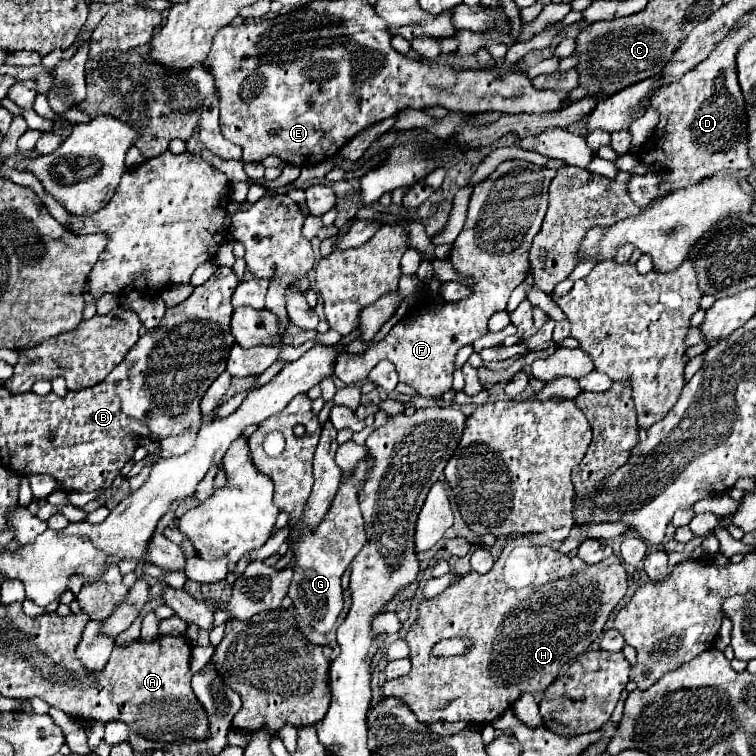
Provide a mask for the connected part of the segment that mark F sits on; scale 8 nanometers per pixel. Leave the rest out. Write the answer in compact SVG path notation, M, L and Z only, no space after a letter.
M507 160L481 184L473 188L469 200L467 222L453 242L449 260L459 276L471 278L467 284L471 296L459 302L445 302L439 310L429 310L433 294L421 290L421 310L403 322L397 322L383 342L373 344L363 354L343 352L335 364L335 376L345 384L363 382L381 362L391 360L399 372L399 380L413 386L419 396L441 398L451 388L453 360L459 348L473 344L487 334L487 322L495 312L507 308L511 292L527 278L529 248L541 228L547 210L547 190L557 172L535 166L525 160Z

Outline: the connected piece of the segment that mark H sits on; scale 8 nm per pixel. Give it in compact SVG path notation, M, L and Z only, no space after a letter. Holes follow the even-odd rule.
M509 544L503 548L499 560L495 560L493 568L487 572L487 574L477 574L477 572L469 572L465 576L459 576L443 594L431 598L431 600L425 600L419 608L419 620L415 622L415 626L407 632L407 644L411 648L411 662L413 662L413 668L407 676L401 676L401 678L395 678L391 682L385 682L383 684L383 694L385 696L393 696L393 698L399 698L403 700L411 712L417 716L417 720L421 720L423 724L435 724L435 722L469 722L469 724L489 724L493 722L497 716L501 716L507 708L513 706L513 702L523 694L523 692L543 692L559 674L559 670L569 662L573 660L575 656L583 654L603 632L603 626L609 618L609 614L613 612L613 608L619 604L619 600L625 596L627 592L627 572L623 568L623 562L617 558L617 556L609 556L605 560L601 560L599 564L587 564L585 560L581 558L569 558L567 554L561 554L561 552L555 552L553 548L549 546L529 546L529 544ZM457 636L465 636L465 638L471 638L475 642L475 646L471 648L469 654L463 654L463 656L453 656L453 658L435 658L431 654L433 646L439 642L439 640L445 640L445 638L457 638Z

